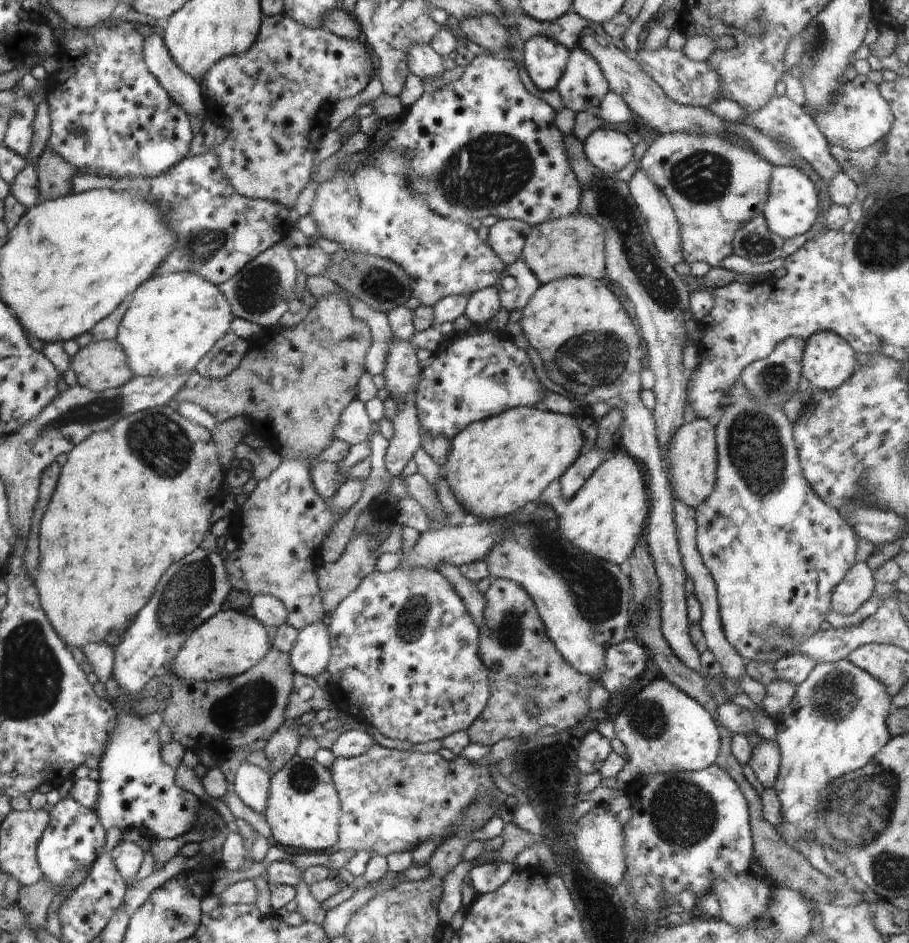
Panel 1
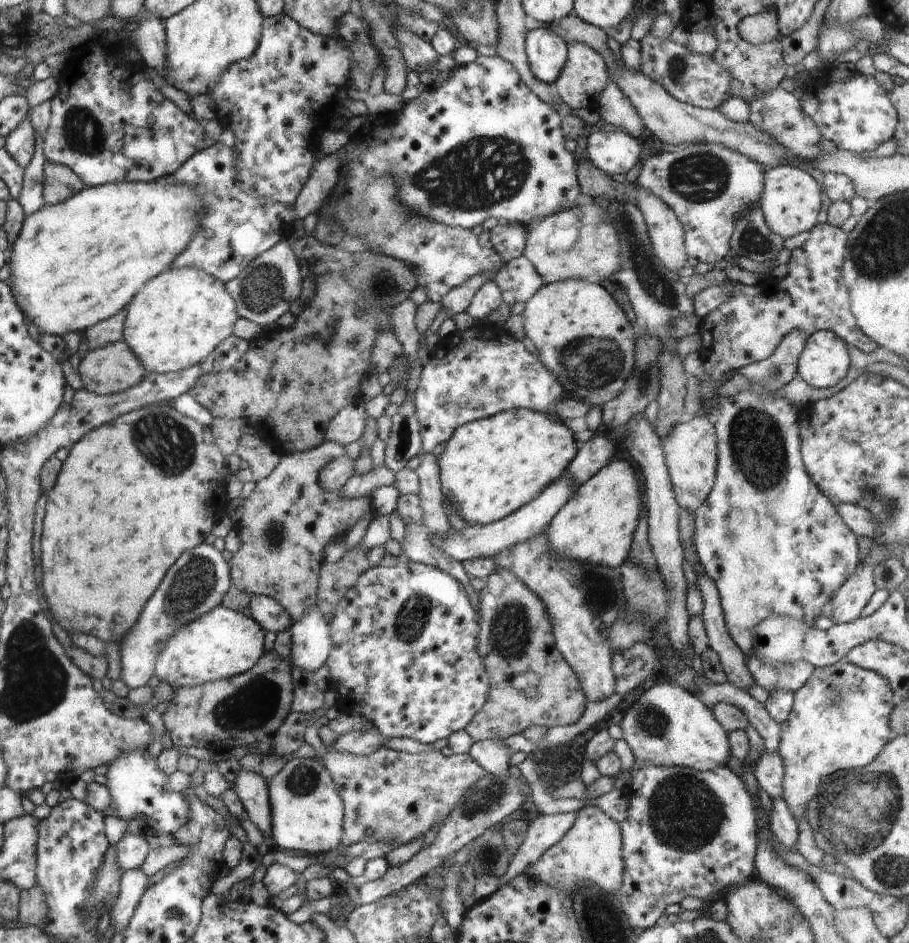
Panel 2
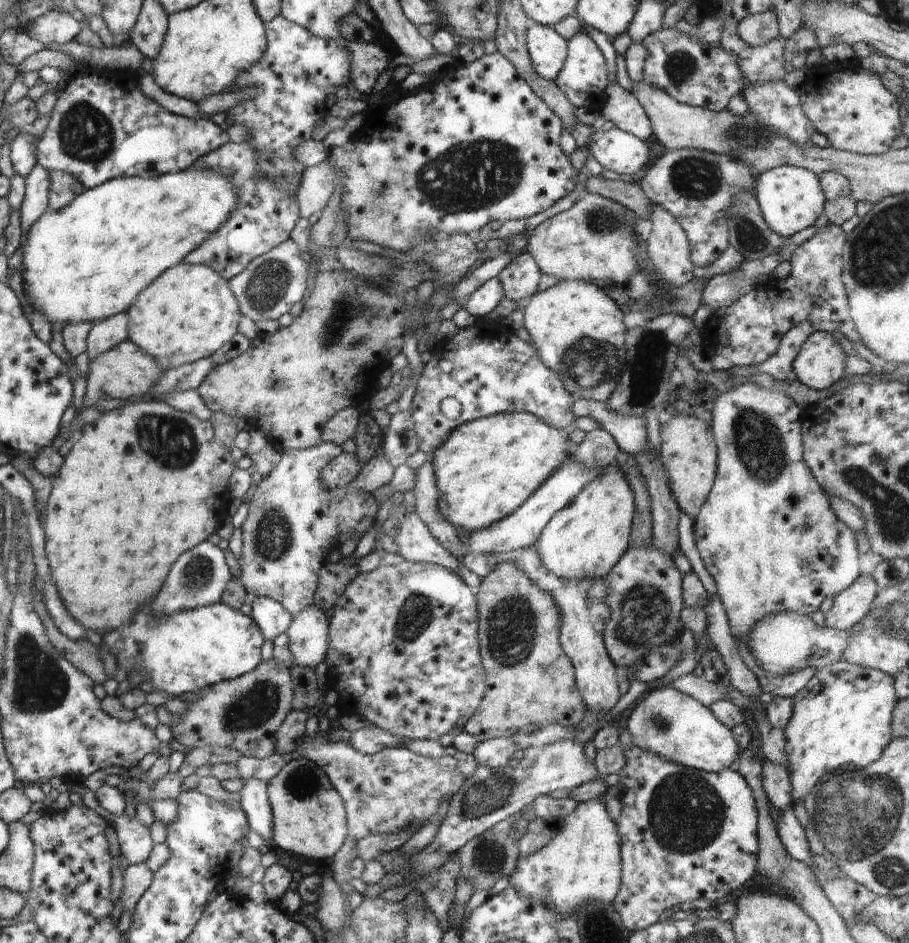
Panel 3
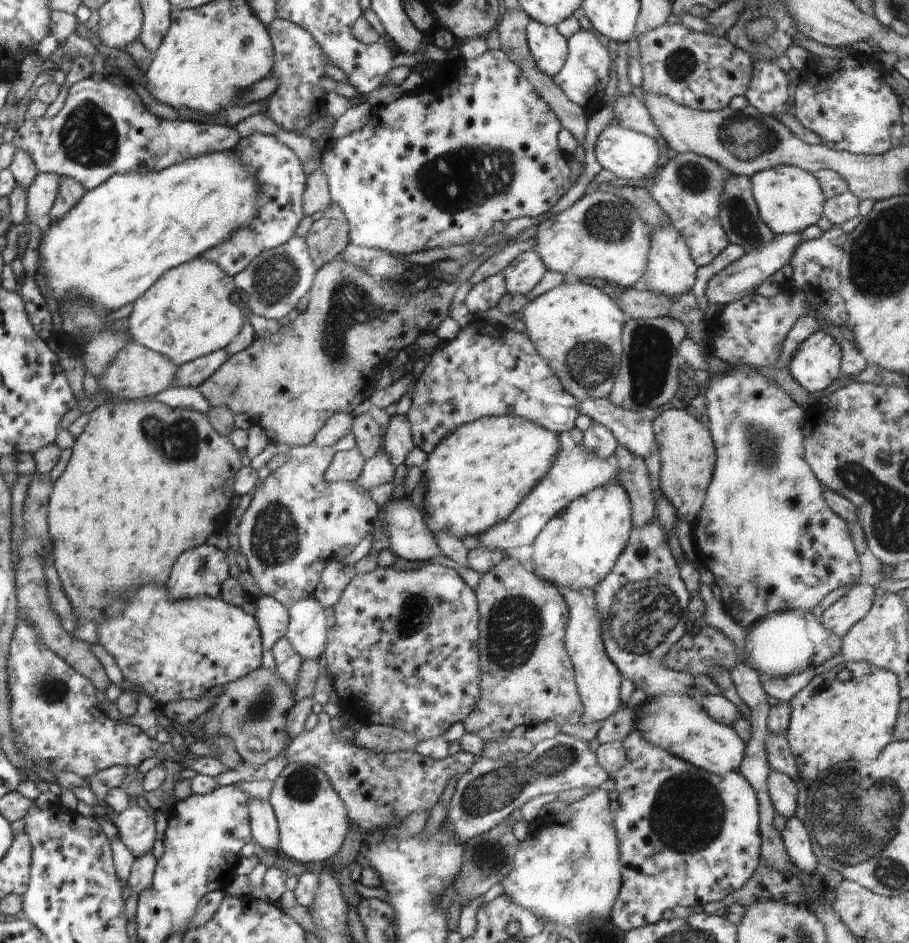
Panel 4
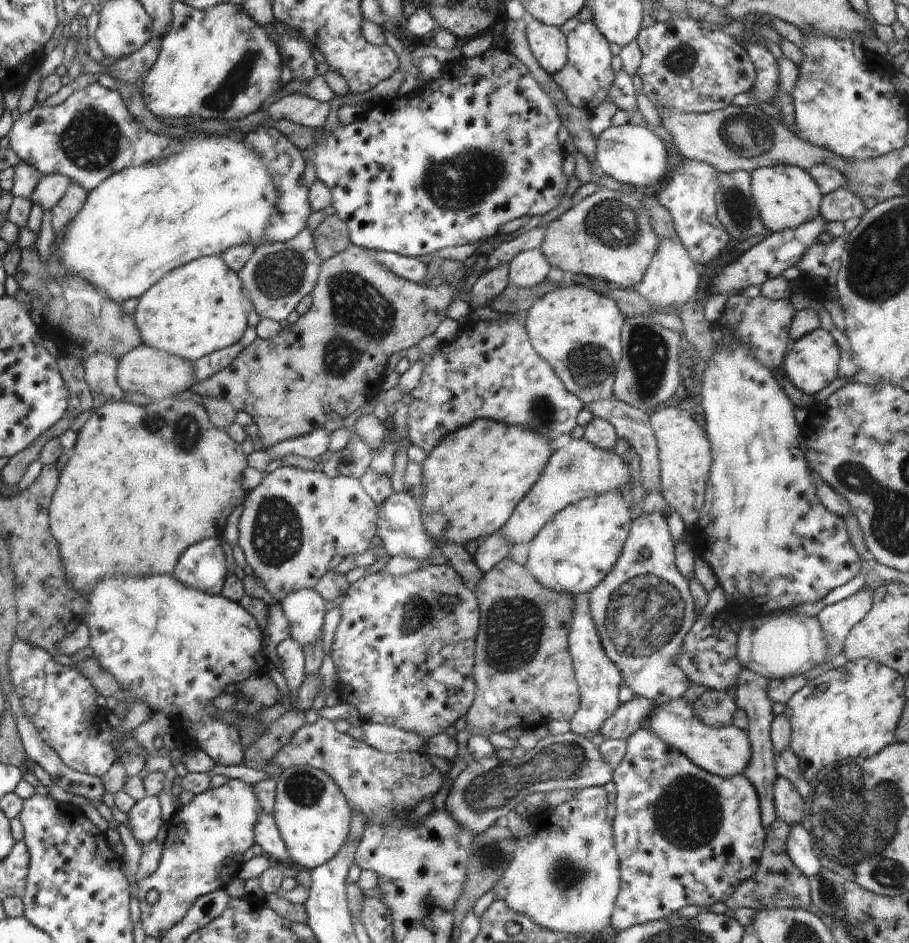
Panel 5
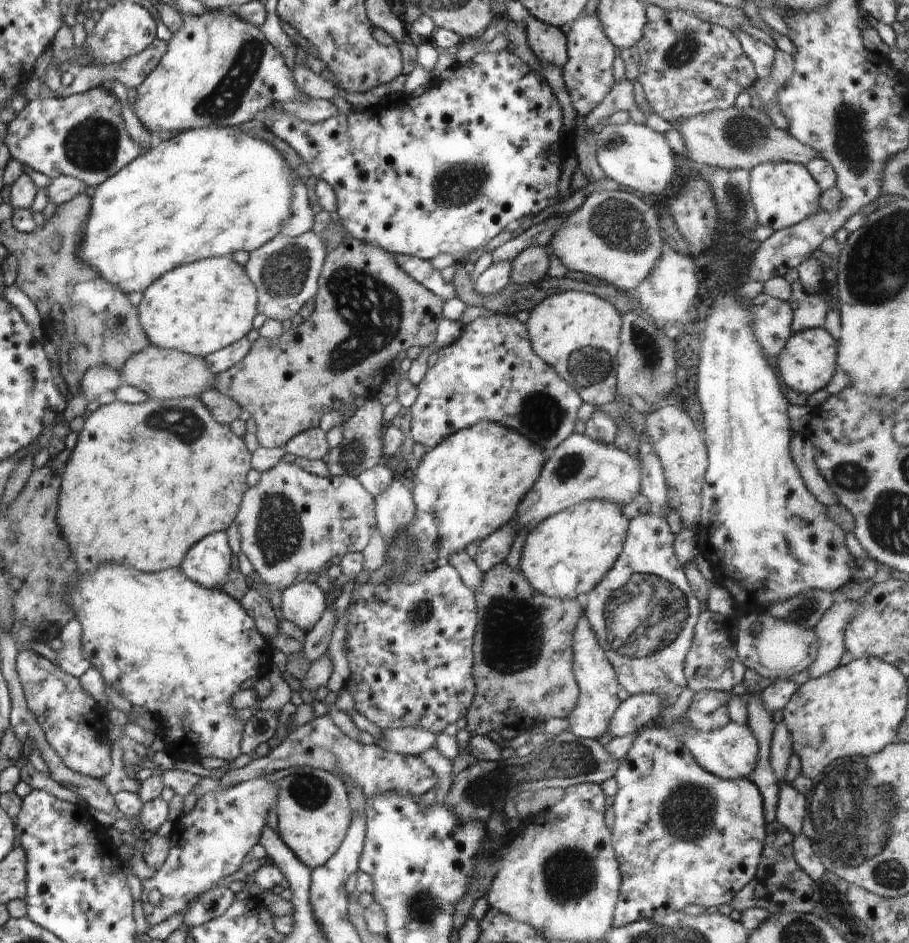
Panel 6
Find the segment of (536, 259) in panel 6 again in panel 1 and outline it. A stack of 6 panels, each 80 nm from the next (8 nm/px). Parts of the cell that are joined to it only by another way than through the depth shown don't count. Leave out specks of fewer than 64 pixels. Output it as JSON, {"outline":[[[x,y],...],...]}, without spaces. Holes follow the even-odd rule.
{"outline":[[[522,258],[505,265],[496,284],[502,308],[509,312],[522,310],[540,285],[540,281]]]}

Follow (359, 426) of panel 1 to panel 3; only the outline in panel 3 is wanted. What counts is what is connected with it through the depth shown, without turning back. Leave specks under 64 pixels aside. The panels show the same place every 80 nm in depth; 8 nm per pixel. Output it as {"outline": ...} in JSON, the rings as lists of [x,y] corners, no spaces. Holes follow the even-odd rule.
{"outline":[[[356,406],[342,409],[325,424],[321,434],[322,442],[340,446],[346,440],[353,439],[357,432],[359,418],[360,414],[358,414]]]}

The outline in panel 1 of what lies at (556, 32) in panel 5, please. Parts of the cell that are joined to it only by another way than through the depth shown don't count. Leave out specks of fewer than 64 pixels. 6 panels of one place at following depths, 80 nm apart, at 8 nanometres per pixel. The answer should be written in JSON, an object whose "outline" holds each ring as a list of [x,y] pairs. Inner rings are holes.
{"outline":[[[536,35],[522,46],[521,62],[530,80],[540,90],[552,90],[559,83],[569,59],[569,50],[555,40]]]}

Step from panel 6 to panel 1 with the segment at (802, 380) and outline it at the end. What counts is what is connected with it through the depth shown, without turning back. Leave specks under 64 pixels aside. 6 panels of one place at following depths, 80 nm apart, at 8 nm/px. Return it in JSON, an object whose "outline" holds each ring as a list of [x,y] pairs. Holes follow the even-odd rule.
{"outline":[[[819,331],[806,340],[802,378],[814,389],[837,389],[858,366],[855,350],[840,335]]]}

